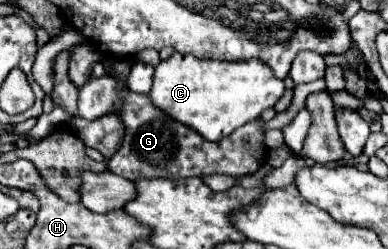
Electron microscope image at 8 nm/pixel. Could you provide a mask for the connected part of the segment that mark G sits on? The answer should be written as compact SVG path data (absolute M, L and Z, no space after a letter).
M103 74L99 78L91 76L79 88L77 100L79 116L85 120L97 120L103 114L119 112L125 122L125 138L117 154L109 160L109 170L127 180L137 178L187 178L187 176L203 176L203 174L227 174L241 176L253 174L267 158L265 146L265 120L255 118L249 124L237 128L231 136L215 142L205 140L201 134L169 120L163 112L157 112L153 104L149 104L147 94L135 94L129 90L121 90L113 76Z

